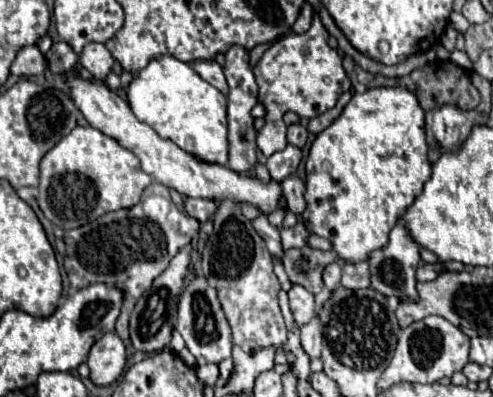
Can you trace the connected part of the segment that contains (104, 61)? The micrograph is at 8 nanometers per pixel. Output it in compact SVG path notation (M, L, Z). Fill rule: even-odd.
M88 43L80 55L80 65L84 69L88 69L94 79L104 81L106 75L112 71L114 65L114 57L112 53L106 49L104 43Z

